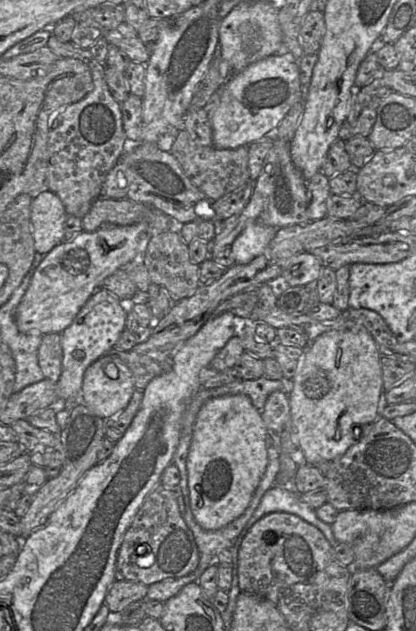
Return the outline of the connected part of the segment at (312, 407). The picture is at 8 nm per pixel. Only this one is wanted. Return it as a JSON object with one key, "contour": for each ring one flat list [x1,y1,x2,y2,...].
{"contour":[[365,328,330,330,308,344,299,370,292,381,286,381,291,418,298,438,300,461,312,465,340,457,356,443,353,437,354,427,369,426,377,420,378,403,383,392,380,358,377,344]]}

